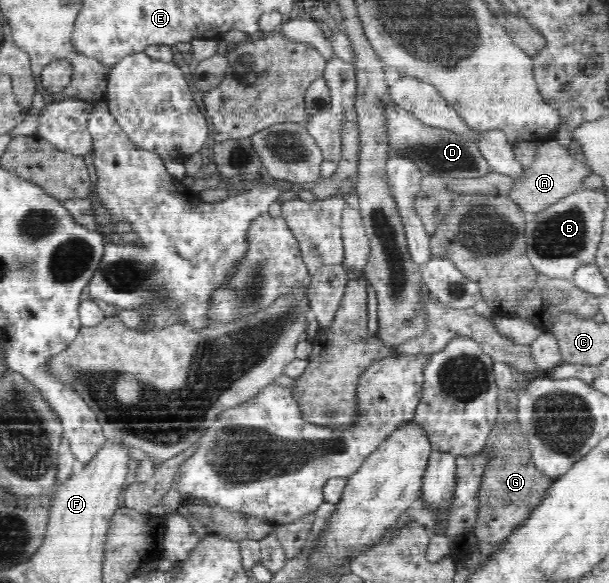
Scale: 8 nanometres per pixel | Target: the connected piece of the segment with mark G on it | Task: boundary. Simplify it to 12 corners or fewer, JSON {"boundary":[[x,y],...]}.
{"boundary":[[515,387],[501,390],[479,490],[481,565],[554,483],[533,463]]}

